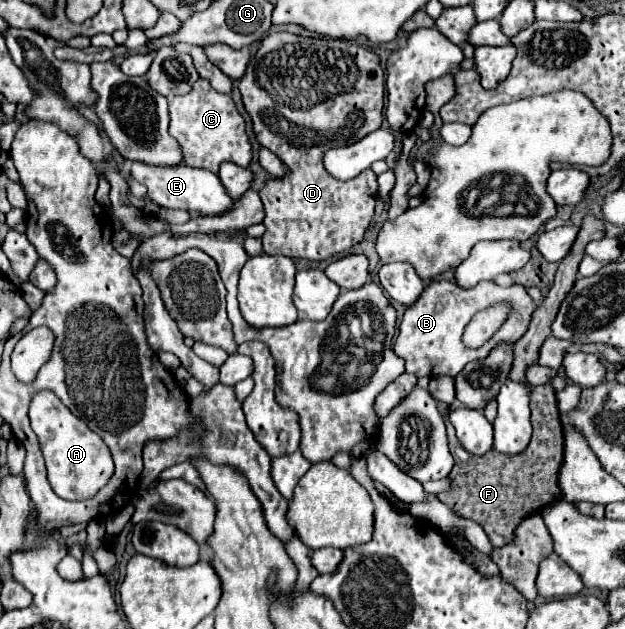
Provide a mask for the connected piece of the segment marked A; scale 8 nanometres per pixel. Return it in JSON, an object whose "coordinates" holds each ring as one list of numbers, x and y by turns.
{"coordinates":[[53,392,35,394,28,415,41,450,47,452,47,476,53,492,65,500,93,498,113,476,113,458,101,436,93,434,85,422,73,416]]}

